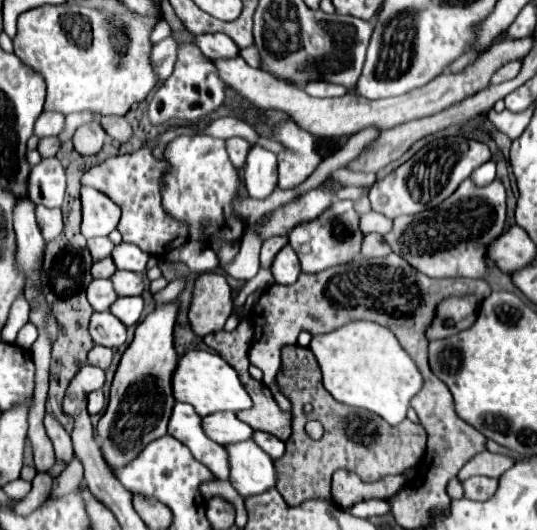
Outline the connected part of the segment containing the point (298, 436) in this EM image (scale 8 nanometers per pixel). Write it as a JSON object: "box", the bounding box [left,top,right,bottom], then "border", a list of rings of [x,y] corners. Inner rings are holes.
{"box":[275,345,427,505],"border":[[[285,345],[281,349],[277,383],[293,405],[293,435],[285,443],[285,455],[275,461],[279,479],[277,491],[283,495],[287,505],[301,505],[309,499],[331,499],[331,475],[337,469],[353,471],[361,477],[361,481],[371,483],[383,479],[385,475],[403,473],[407,467],[417,465],[425,453],[427,435],[421,425],[405,419],[401,425],[391,427],[375,413],[335,401],[321,383],[321,371],[309,347]],[[305,403],[313,405],[311,413],[303,413]],[[309,419],[315,419],[325,427],[325,433],[319,441],[311,439],[305,431],[305,423]]]}

